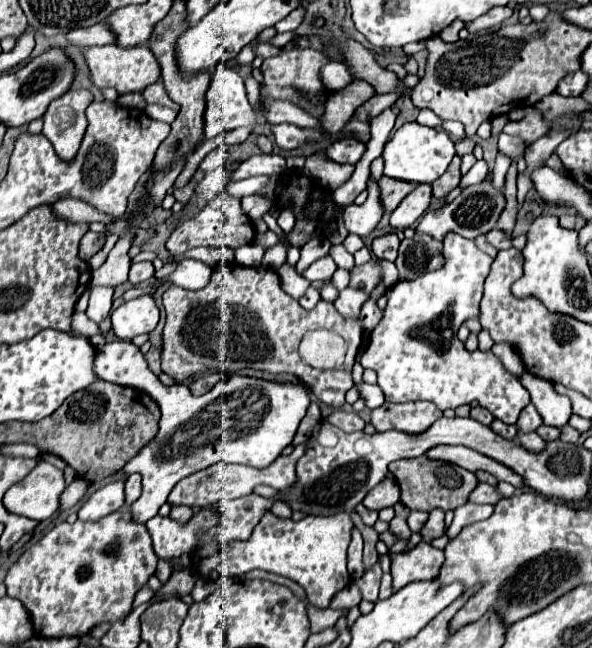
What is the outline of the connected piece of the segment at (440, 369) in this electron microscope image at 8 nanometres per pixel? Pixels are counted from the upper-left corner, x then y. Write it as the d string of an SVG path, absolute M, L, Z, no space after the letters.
M446 235L444 257L446 257L446 263L442 269L432 271L420 279L398 281L396 287L390 287L386 291L388 305L384 309L384 317L370 333L370 345L366 347L360 363L364 369L376 371L378 387L384 391L384 399L390 403L426 399L436 403L436 407L444 411L444 409L456 409L460 405L470 405L472 401L478 401L480 407L488 409L502 423L516 425L520 411L530 403L528 391L524 391L518 377L510 373L492 351L484 352L477 349L470 352L456 337L462 321L478 315L482 285L484 285L484 279L488 277L492 257L486 255L484 251L478 251L474 241L464 239L460 235Z

